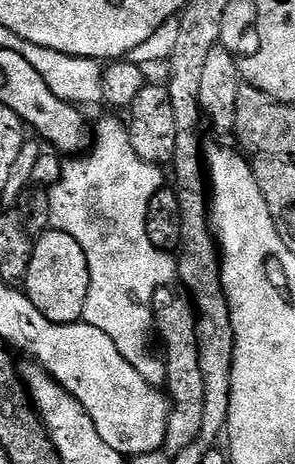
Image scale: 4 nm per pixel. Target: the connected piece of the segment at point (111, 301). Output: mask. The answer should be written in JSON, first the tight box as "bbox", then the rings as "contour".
{"bbox":[50,118,176,388],"contour":[[[105,118],[95,126],[95,137],[91,149],[84,155],[75,156],[64,161],[62,166],[62,174],[64,179],[58,186],[50,187],[51,195],[51,225],[54,229],[65,232],[69,236],[73,236],[80,244],[87,257],[89,264],[89,292],[85,300],[85,312],[82,321],[87,322],[93,328],[97,328],[100,332],[105,332],[105,336],[109,336],[109,340],[113,340],[113,344],[117,344],[117,352],[121,352],[121,356],[125,356],[125,360],[129,360],[129,364],[133,364],[133,368],[137,368],[137,372],[141,372],[141,376],[145,376],[145,380],[151,386],[160,388],[167,385],[167,364],[162,357],[159,358],[155,354],[151,354],[151,334],[153,338],[153,327],[155,326],[155,294],[158,290],[170,287],[171,281],[176,281],[176,259],[172,257],[168,251],[153,248],[153,244],[149,244],[149,234],[146,231],[146,217],[148,215],[149,200],[156,195],[157,191],[164,187],[163,182],[164,171],[153,165],[151,162],[141,160],[137,155],[136,149],[133,148],[130,129],[126,123],[119,122],[115,118]]]}

